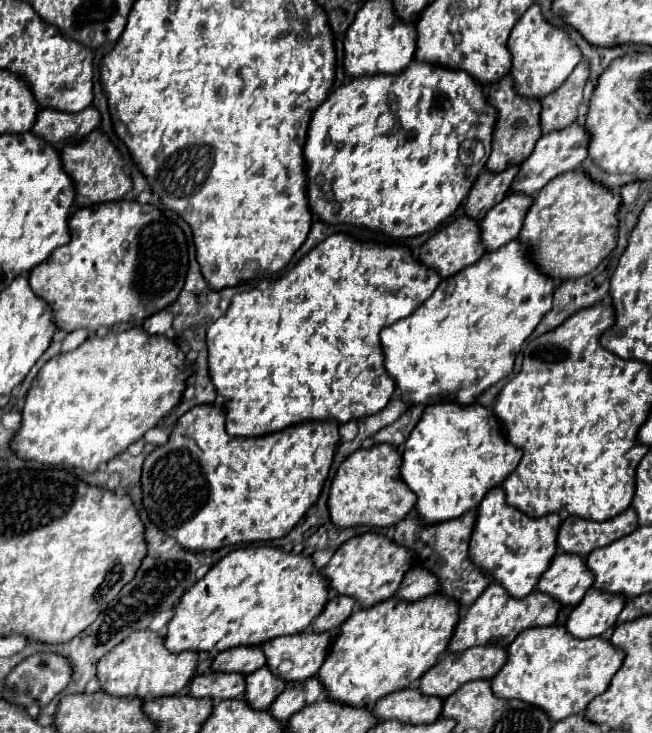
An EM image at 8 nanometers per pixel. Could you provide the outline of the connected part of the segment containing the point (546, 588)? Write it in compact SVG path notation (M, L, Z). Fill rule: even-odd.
M558 553L550 567L540 575L536 591L550 595L562 607L574 607L592 587L594 575L586 569L582 557Z

